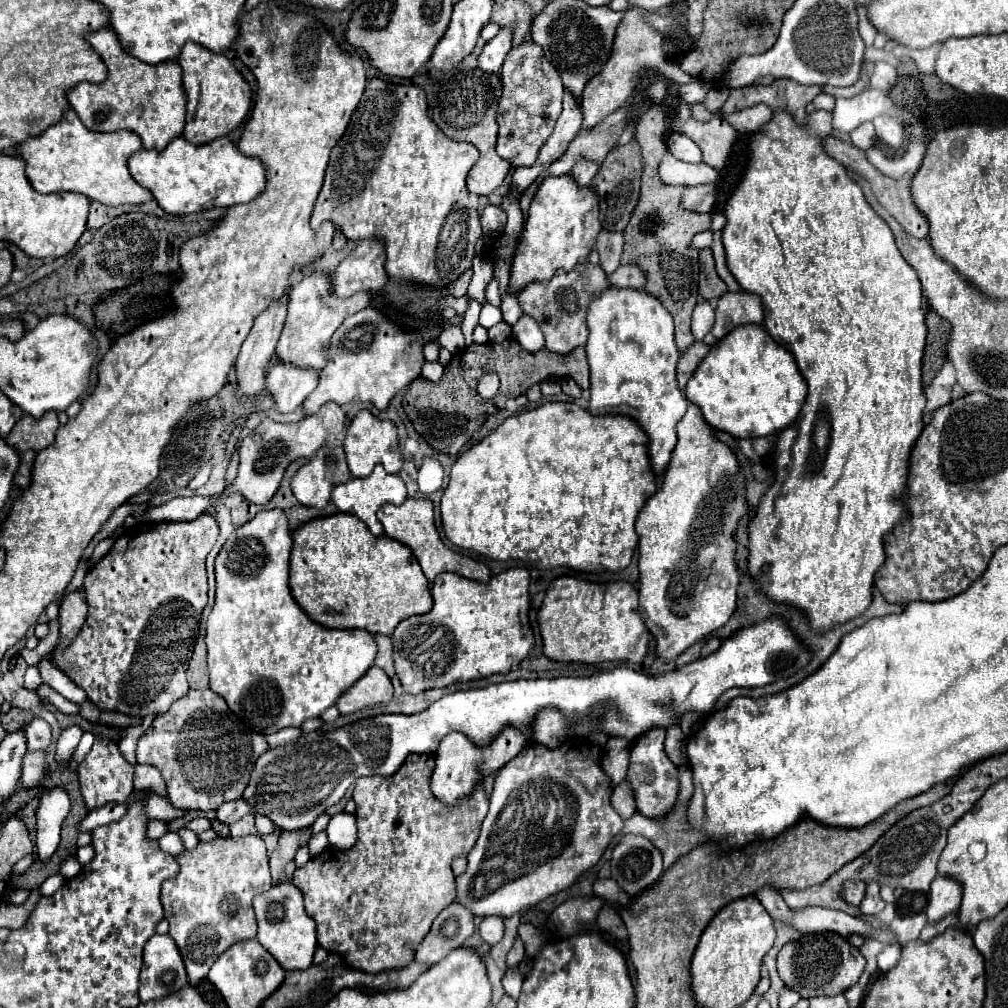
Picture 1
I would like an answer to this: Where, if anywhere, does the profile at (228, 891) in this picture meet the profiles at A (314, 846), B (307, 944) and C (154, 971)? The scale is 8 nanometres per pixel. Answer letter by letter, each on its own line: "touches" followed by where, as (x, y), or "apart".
A: apart
B: touches (254, 911)
C: touches (181, 957)

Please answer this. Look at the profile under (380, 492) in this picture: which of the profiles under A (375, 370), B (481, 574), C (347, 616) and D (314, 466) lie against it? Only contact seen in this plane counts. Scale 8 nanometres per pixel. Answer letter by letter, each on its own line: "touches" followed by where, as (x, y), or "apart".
A: apart
B: touches (380, 507)
C: touches (363, 523)
D: touches (338, 485)

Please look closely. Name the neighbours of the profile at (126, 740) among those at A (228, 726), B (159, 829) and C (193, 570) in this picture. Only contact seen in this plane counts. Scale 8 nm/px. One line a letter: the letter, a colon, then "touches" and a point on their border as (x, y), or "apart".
A: touches (139, 738)
B: apart
C: touches (151, 712)

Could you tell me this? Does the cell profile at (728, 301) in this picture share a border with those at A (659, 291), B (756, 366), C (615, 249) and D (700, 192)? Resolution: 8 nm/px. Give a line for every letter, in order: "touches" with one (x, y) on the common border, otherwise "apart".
A: apart
B: touches (739, 326)
C: apart
D: apart

